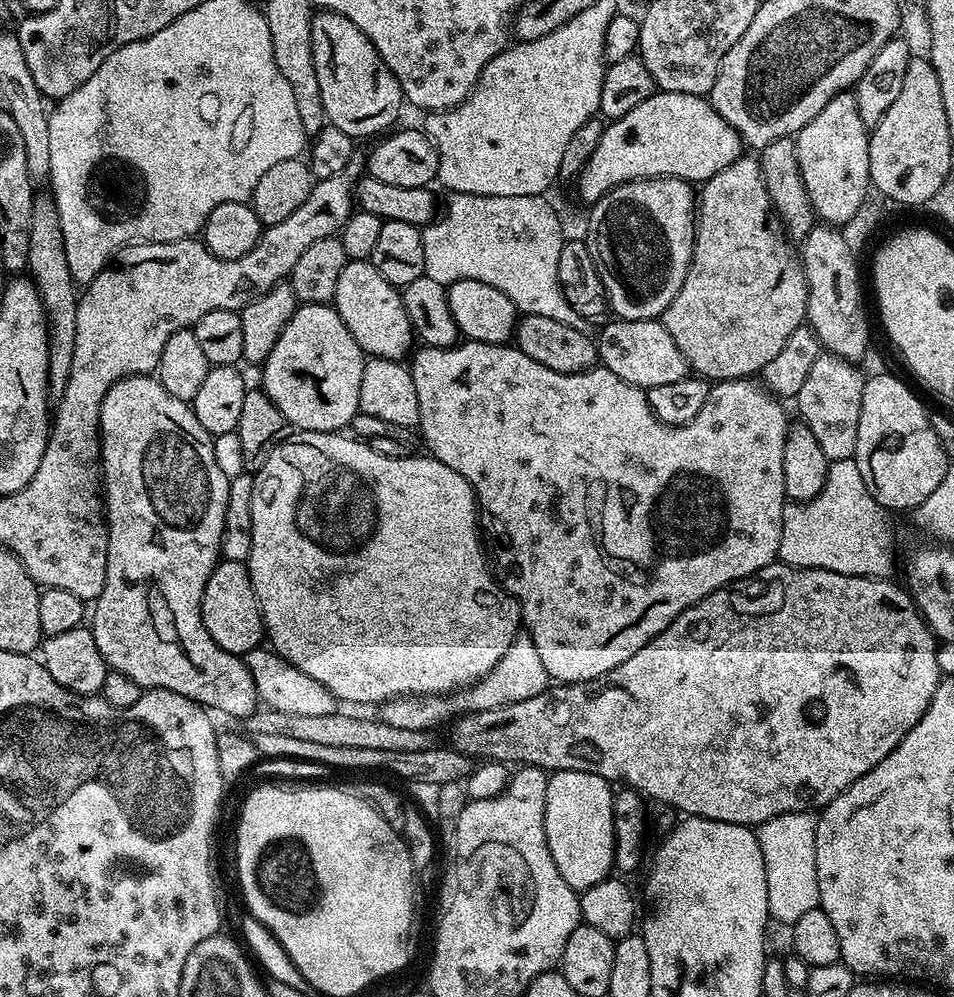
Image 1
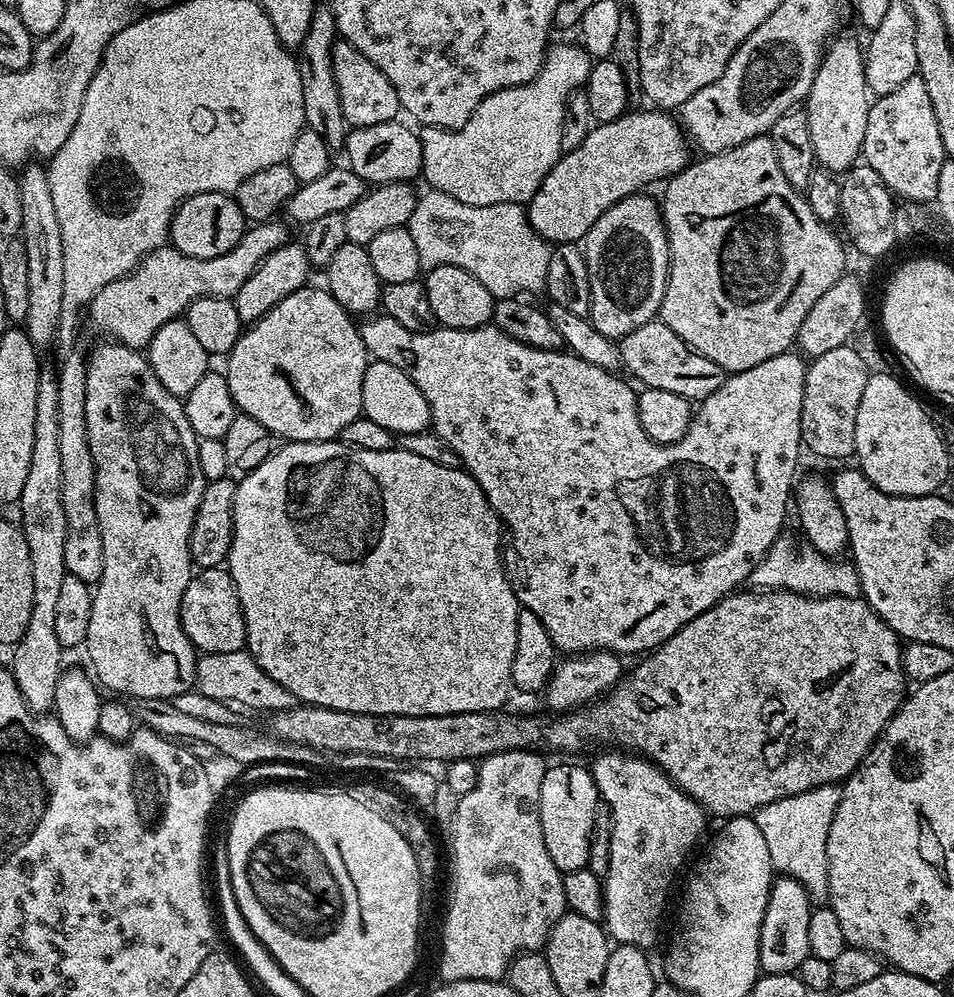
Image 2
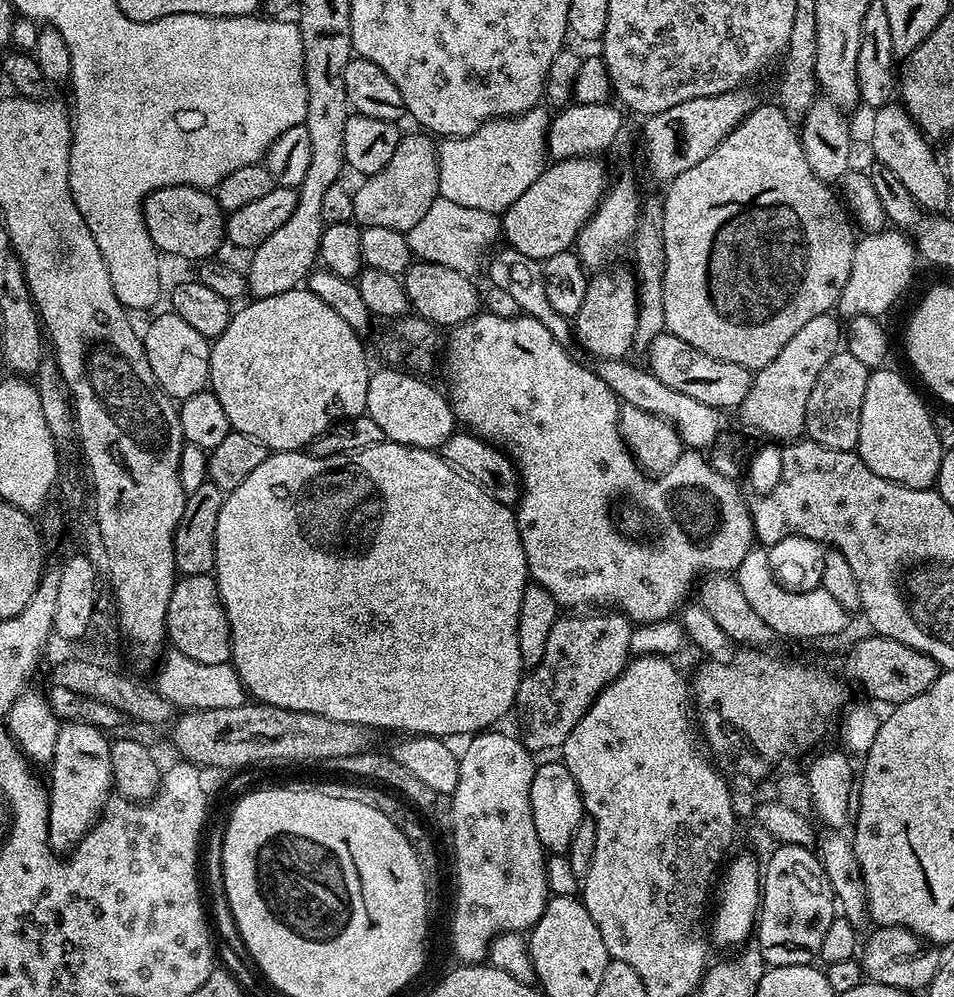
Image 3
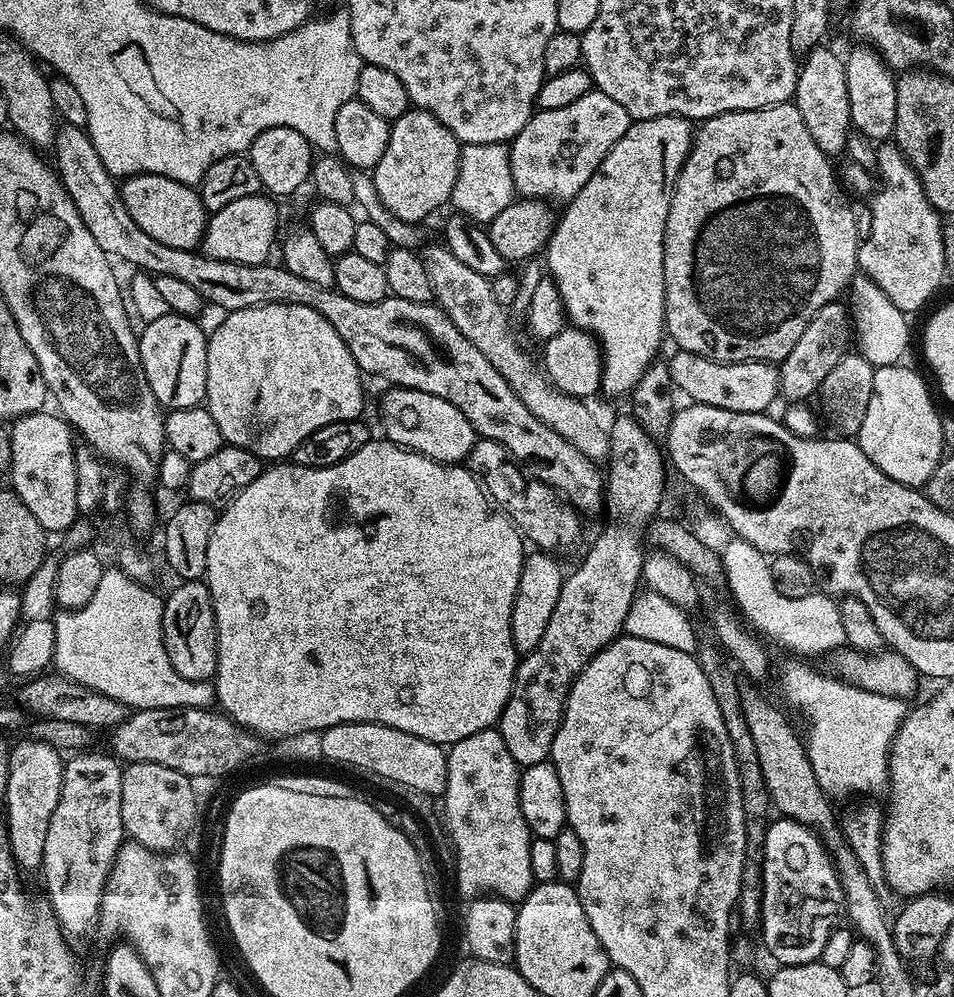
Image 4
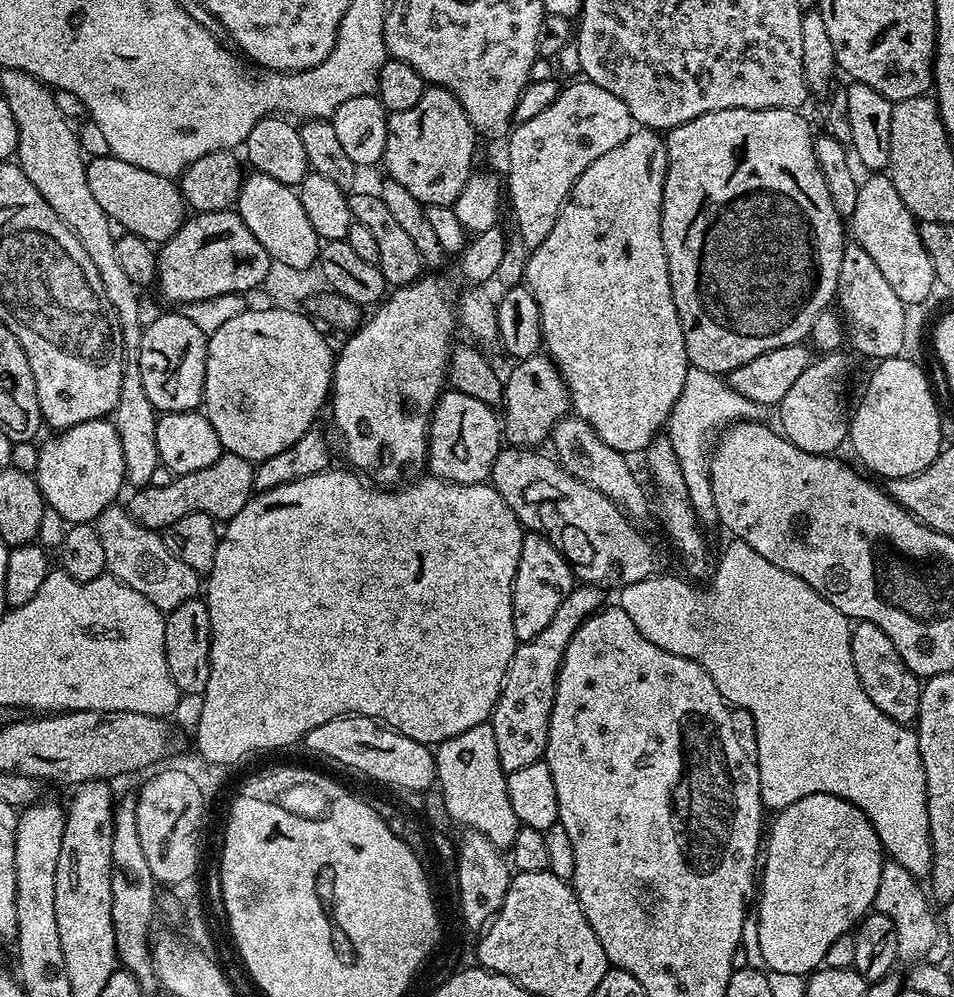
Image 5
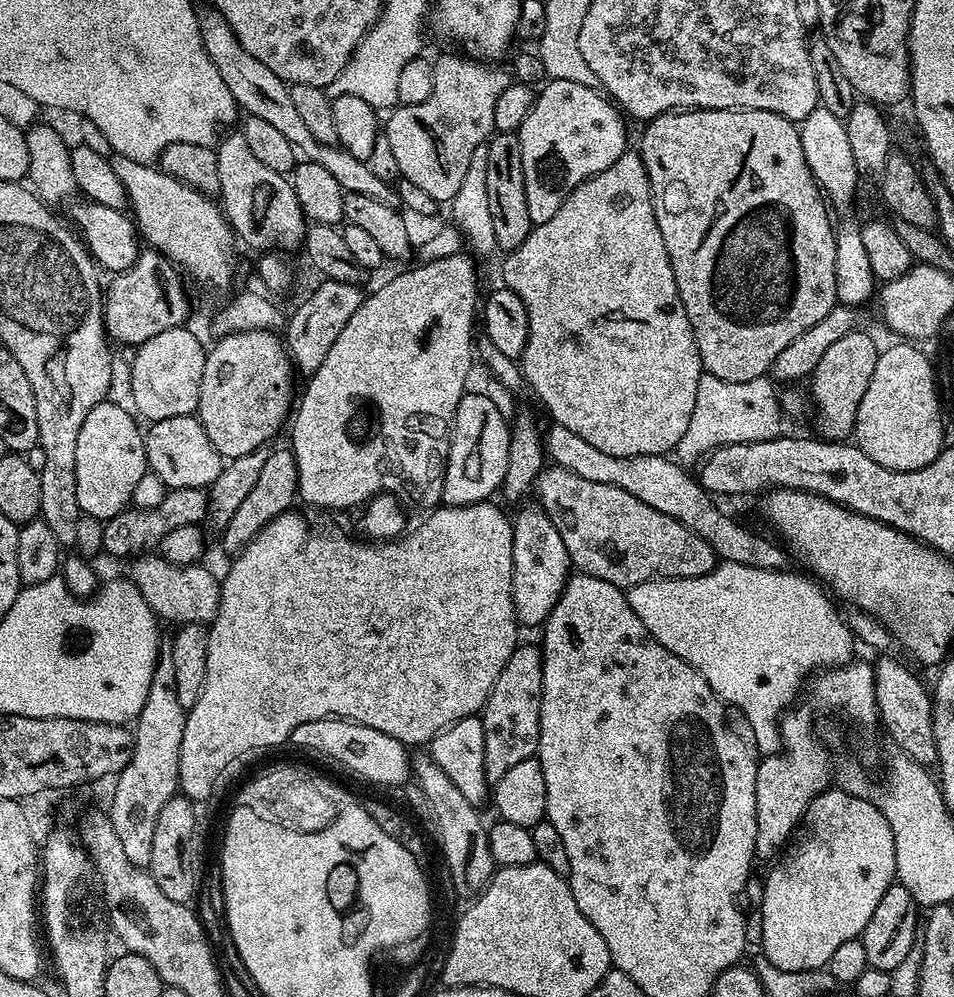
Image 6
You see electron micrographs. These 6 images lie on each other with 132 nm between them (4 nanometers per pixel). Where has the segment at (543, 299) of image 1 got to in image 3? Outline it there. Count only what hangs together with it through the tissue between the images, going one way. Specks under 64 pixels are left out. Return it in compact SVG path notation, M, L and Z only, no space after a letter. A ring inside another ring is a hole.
M438 198L430 206L430 210L426 210L426 215L406 235L412 255L417 261L450 266L450 270L476 274L479 268L481 271L482 261L497 243L496 236L498 240L501 232L502 220L497 213L470 210L470 206L458 206L458 202Z

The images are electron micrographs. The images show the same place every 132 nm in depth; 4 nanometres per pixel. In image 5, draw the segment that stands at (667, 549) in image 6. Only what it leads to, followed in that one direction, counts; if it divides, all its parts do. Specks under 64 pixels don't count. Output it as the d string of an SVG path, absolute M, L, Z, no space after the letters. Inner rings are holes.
M515 446L501 447L498 458L494 458L494 466L490 483L493 488L498 490L498 494L502 494L502 502L506 502L506 506L510 506L510 510L514 510L514 514L518 518L520 525L529 532L537 532L539 536L545 536L547 540L556 547L556 549L568 559L573 569L578 570L578 576L583 583L604 586L607 580L612 580L620 572L621 585L633 584L639 580L644 580L647 576L653 575L657 571L656 568L656 548L639 532L637 525L629 520L624 514L624 509L620 505L614 503L610 498L606 498L606 494L598 494L598 490L594 490L590 486L586 486L586 482L582 482L578 478L574 478L574 474L570 474L563 468L560 461L551 455L543 456L540 450L531 450L528 448L517 448Z

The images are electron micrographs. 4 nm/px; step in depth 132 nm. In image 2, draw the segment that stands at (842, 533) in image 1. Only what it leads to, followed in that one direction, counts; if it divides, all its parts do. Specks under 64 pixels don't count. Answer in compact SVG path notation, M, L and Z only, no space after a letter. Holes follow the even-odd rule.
M781 534L752 571L750 584L756 590L783 590L797 592L799 596L860 596L860 579L855 564L840 562L822 555L807 542L801 543L801 548L795 548L788 534Z

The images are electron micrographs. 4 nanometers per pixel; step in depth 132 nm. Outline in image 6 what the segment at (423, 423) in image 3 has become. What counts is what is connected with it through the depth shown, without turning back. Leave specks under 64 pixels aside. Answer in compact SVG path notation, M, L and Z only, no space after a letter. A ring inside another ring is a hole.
M469 391L458 402L456 417L452 420L452 439L448 441L448 464L444 468L443 503L448 506L466 506L467 504L482 504L501 491L506 462L510 458L510 424L504 421L500 408L488 396L480 392Z

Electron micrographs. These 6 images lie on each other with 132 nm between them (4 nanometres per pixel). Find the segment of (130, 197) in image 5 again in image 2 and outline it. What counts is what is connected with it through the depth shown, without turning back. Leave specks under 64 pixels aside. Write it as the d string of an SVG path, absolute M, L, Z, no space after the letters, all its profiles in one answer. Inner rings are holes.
M207 192L194 194L178 205L172 215L172 225L168 231L171 247L177 248L190 258L218 258L238 246L246 221L238 206L235 195L227 192Z

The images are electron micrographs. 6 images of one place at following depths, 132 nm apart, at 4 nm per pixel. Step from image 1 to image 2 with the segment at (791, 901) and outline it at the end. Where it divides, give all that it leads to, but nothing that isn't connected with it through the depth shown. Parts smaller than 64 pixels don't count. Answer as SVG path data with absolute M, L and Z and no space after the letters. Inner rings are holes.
M823 784L814 790L770 802L754 813L758 830L766 837L773 869L780 876L797 880L813 902L824 902L828 898L826 836L830 834L830 822L834 822L834 810L838 810L839 801L840 788Z

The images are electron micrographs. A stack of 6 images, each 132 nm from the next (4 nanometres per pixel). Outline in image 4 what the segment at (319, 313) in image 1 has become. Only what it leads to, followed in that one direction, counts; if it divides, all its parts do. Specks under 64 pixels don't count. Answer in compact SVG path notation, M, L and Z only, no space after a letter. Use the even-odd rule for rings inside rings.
M263 304L250 306L242 310L234 310L223 317L225 320L217 326L208 336L208 349L206 350L206 394L204 400L208 413L218 422L218 430L222 434L224 444L233 444L242 450L250 450L264 462L280 462L291 457L293 450L302 443L314 430L322 426L330 426L334 422L343 420L359 420L364 412L364 380L360 367L354 362L354 354L346 350L346 342L338 338L338 330L318 310L301 304Z

